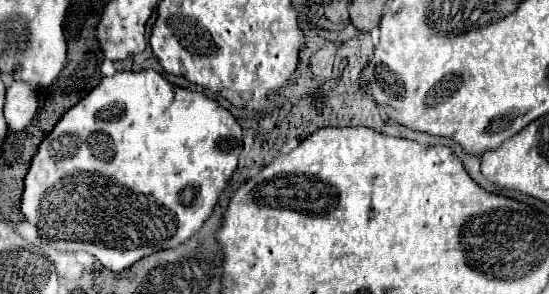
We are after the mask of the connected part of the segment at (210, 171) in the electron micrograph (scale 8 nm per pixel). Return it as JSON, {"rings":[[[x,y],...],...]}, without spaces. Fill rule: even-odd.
{"rings":[[[153,69],[139,71],[139,73],[119,71],[113,77],[103,77],[101,83],[85,99],[81,99],[71,111],[67,111],[67,115],[61,117],[61,121],[55,125],[51,135],[43,139],[43,143],[39,145],[37,155],[33,157],[31,169],[25,177],[25,191],[23,191],[21,211],[23,211],[25,219],[31,225],[37,227],[37,231],[43,239],[47,239],[47,241],[67,241],[67,243],[71,243],[71,247],[73,245],[85,247],[83,251],[91,253],[93,257],[97,257],[97,261],[103,267],[117,273],[117,271],[123,271],[123,261],[137,261],[137,259],[141,259],[145,255],[151,255],[155,251],[171,249],[171,247],[181,245],[183,241],[187,241],[195,231],[199,231],[203,227],[203,223],[211,217],[219,195],[225,191],[231,175],[235,173],[241,149],[243,149],[241,125],[235,121],[231,111],[221,107],[217,101],[205,97],[203,93],[189,91],[189,89],[183,89],[183,87],[175,87],[163,75],[159,75]]]}

